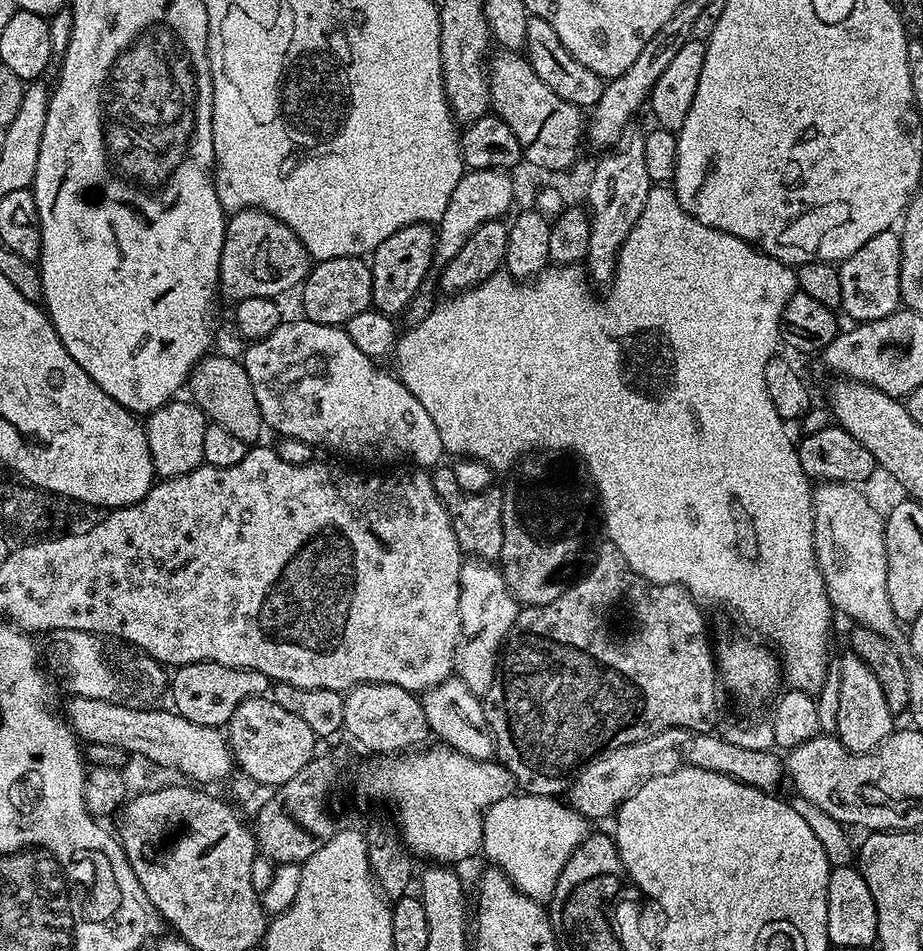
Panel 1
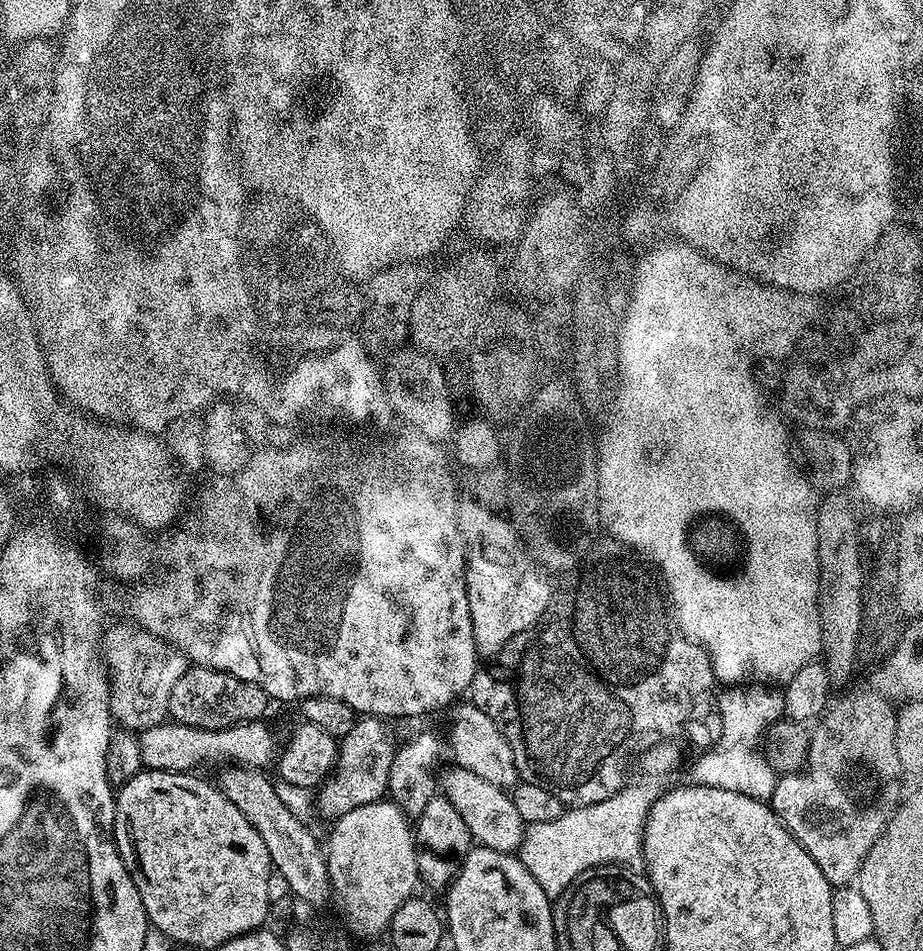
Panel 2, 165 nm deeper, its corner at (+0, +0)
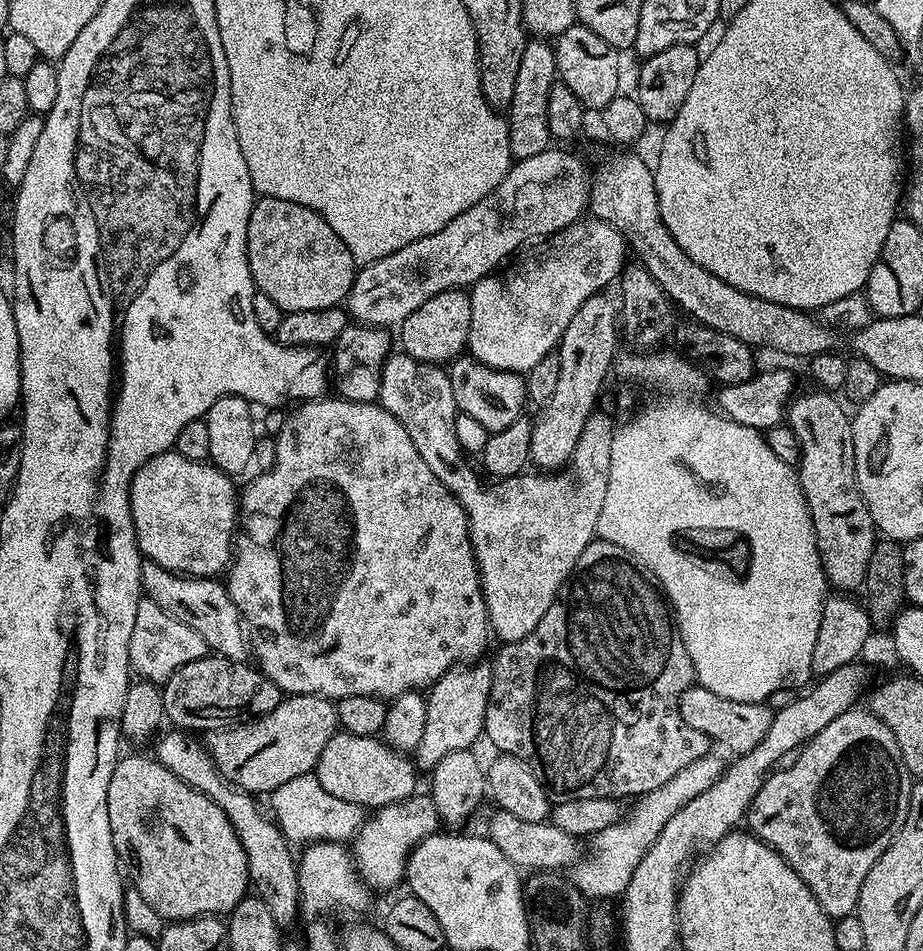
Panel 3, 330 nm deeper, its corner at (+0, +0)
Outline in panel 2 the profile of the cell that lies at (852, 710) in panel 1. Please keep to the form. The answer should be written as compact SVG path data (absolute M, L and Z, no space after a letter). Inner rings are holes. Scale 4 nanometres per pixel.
M871 690L848 692L841 700L833 699L823 715L819 717L818 723L815 725L817 728L813 727L811 729L808 742L808 761L806 761L804 767L799 772L783 773L774 786L774 794L770 801L774 814L778 814L782 826L786 826L786 830L807 850L810 858L814 858L814 862L818 862L818 870L822 870L822 874L826 874L826 878L834 886L851 885L859 877L862 862L866 858L866 854L870 854L870 846L874 846L874 842L878 842L882 830L886 830L890 818L896 812L896 807L900 805L902 799L902 791L900 792L902 769L896 749L896 713L897 709L894 707L893 701L880 695L879 692Z

